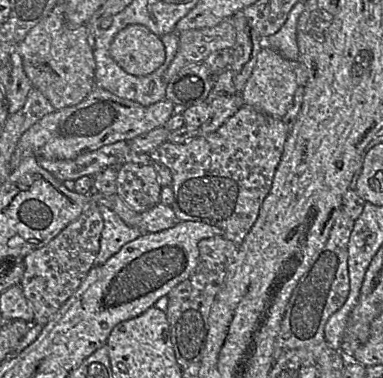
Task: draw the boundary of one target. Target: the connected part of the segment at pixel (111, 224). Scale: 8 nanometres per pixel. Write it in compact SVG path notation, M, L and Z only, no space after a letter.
M99 205L103 219L103 229L100 235L100 248L95 258L94 266L104 264L116 254L123 245L141 236L138 228L127 225L120 216L104 205Z

